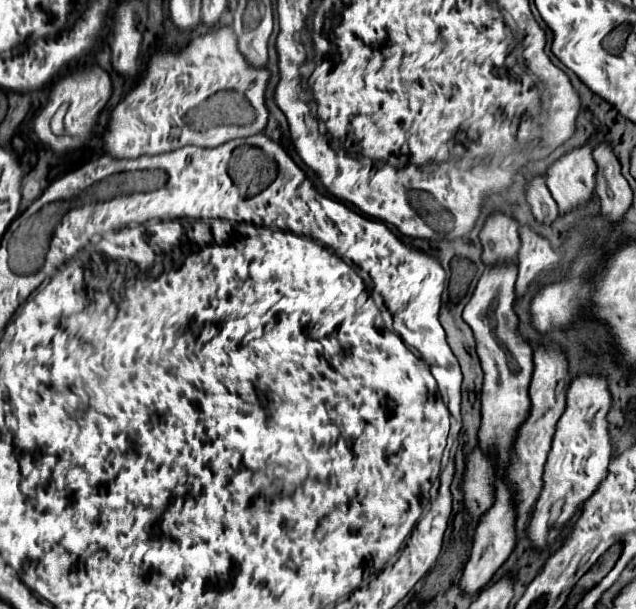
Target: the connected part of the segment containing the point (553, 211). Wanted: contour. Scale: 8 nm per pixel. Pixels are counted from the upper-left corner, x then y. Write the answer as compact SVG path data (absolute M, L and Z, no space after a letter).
M534 177L530 179L528 185L528 205L532 207L532 215L538 223L544 225L552 225L558 217L558 207L544 183L542 177Z

